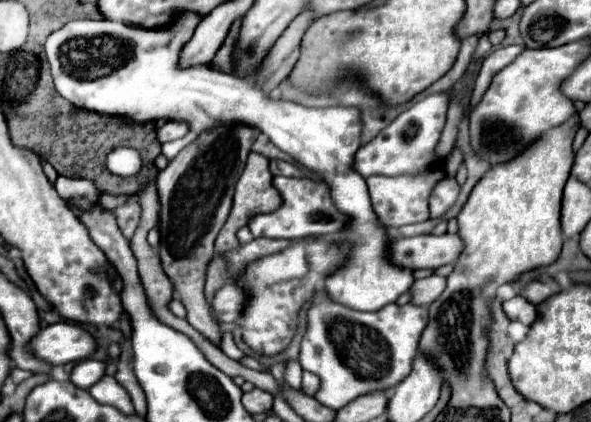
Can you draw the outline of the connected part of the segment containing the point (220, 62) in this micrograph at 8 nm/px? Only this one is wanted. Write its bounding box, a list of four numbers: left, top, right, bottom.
[212,19,240,73]

